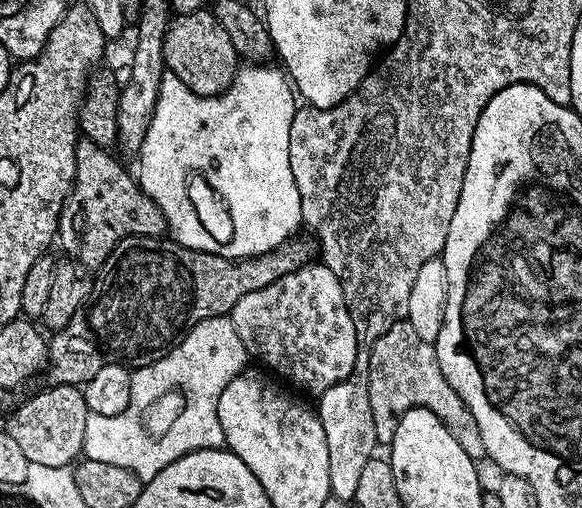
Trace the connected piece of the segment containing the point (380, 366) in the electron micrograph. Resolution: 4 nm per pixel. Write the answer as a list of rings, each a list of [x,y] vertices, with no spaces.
[[[406,319],[393,323],[389,327],[389,331],[385,331],[385,335],[381,335],[381,339],[377,339],[369,348],[371,350],[369,371],[366,373],[369,407],[373,407],[373,431],[376,442],[380,446],[390,446],[393,435],[397,431],[397,423],[401,419],[401,415],[405,415],[405,411],[428,409],[433,411],[433,415],[437,415],[437,419],[441,419],[441,423],[445,423],[445,427],[449,427],[453,439],[457,439],[457,443],[461,443],[461,447],[465,447],[465,455],[476,459],[484,456],[485,443],[481,443],[481,431],[477,428],[477,419],[473,419],[473,411],[469,411],[469,407],[465,407],[461,395],[457,395],[457,391],[453,391],[453,387],[449,387],[449,379],[445,379],[445,375],[441,371],[441,363],[435,354],[434,344],[421,339],[421,335],[417,335],[417,331],[413,331],[413,323],[409,323]]]

